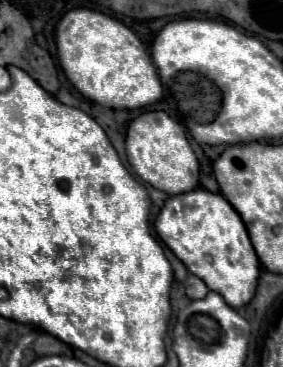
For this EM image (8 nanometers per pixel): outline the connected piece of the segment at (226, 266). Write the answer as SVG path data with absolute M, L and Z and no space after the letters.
M196 188L192 192L170 196L166 200L164 208L160 210L160 214L156 216L154 226L156 226L160 240L184 262L184 266L194 276L202 278L210 290L222 294L222 298L226 300L228 306L240 308L254 298L258 276L260 276L260 262L258 262L258 256L254 252L254 246L248 238L248 232L246 232L246 226L244 226L240 214L230 206L230 202L226 202L226 198L222 194L212 194L204 188Z

